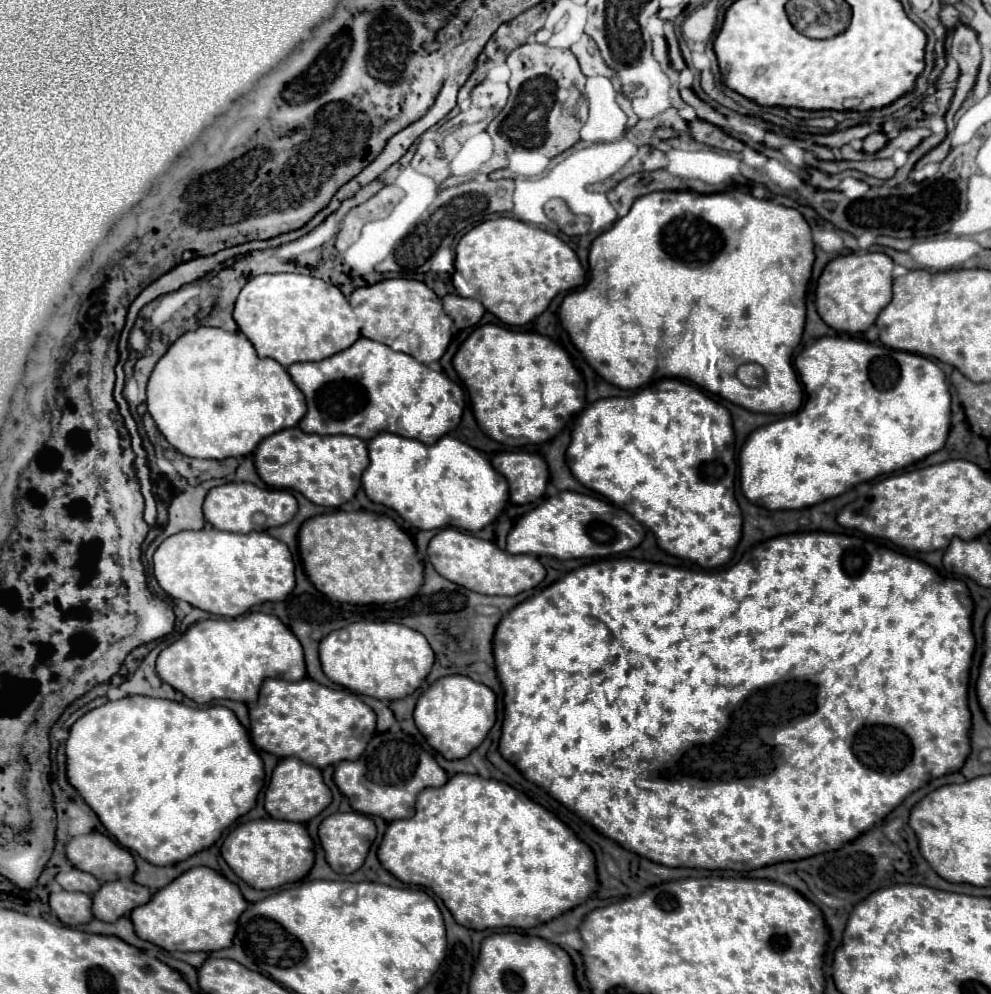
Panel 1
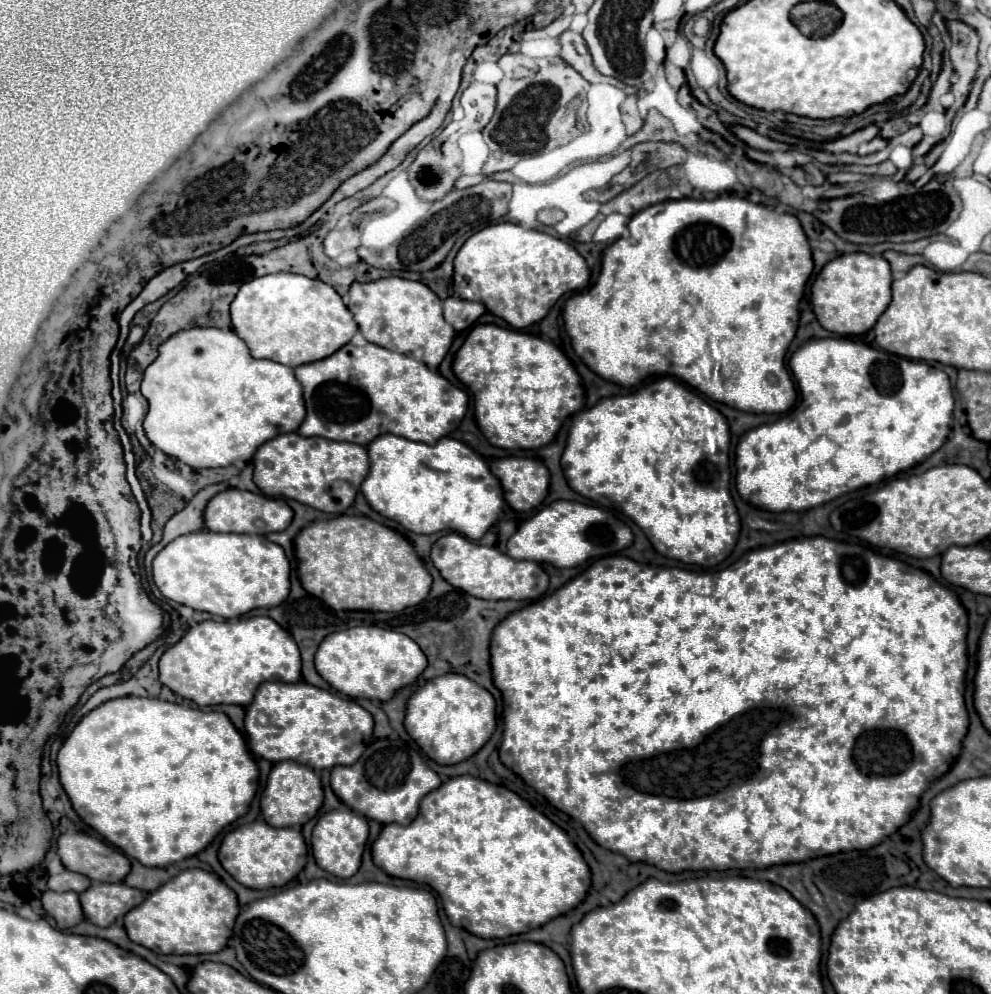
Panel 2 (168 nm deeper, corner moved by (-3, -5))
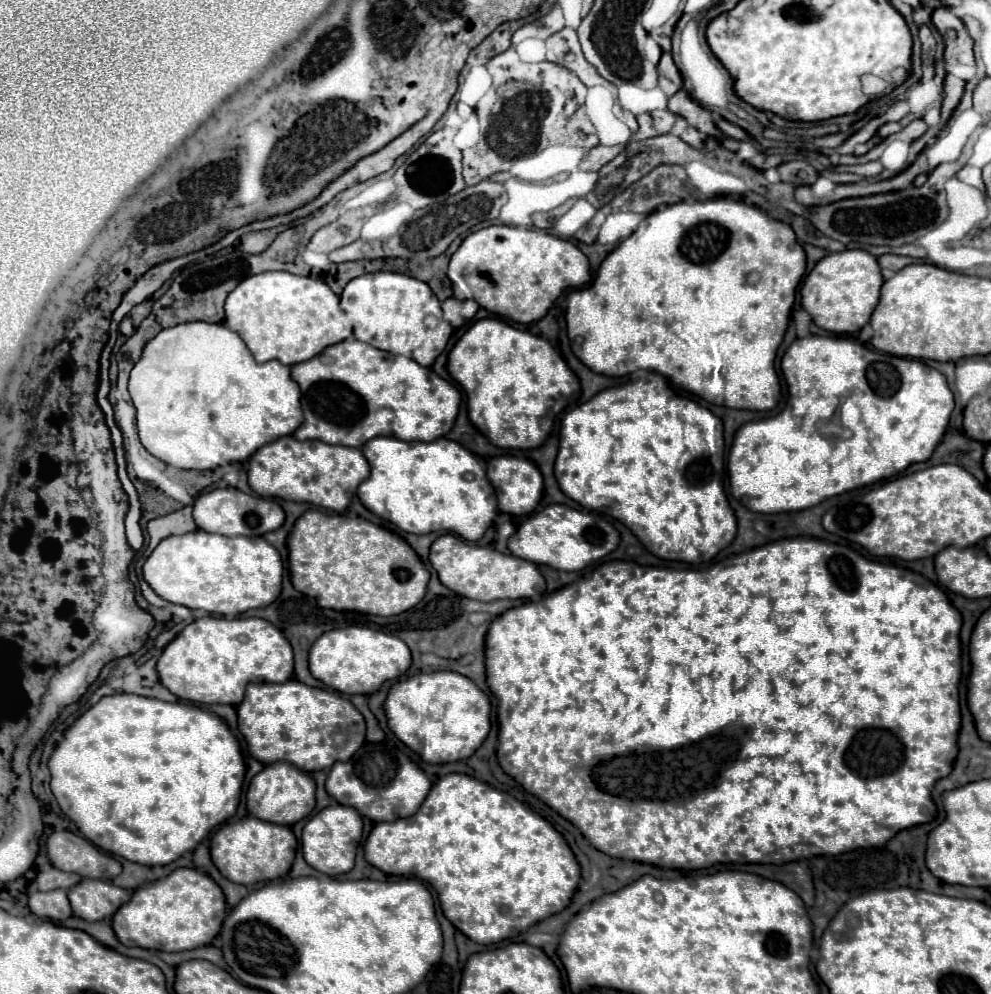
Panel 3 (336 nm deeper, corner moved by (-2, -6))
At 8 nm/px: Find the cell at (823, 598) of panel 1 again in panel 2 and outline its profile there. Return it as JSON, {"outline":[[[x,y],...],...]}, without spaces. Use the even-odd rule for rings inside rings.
{"outline":[[[812,536],[796,538],[756,548],[743,555],[738,561],[718,572],[686,572],[678,568],[662,568],[662,566],[648,566],[638,564],[624,556],[612,556],[612,558],[600,558],[596,560],[588,570],[584,570],[580,576],[572,578],[568,584],[558,588],[554,594],[528,604],[512,614],[508,614],[492,634],[490,644],[490,666],[492,666],[492,678],[494,686],[502,692],[504,698],[504,736],[500,744],[500,760],[504,766],[508,766],[512,772],[516,772],[528,786],[532,786],[536,792],[540,792],[552,806],[566,812],[568,816],[582,822],[586,832],[598,842],[600,846],[618,852],[634,862],[646,862],[666,872],[682,872],[682,870],[748,870],[748,868],[770,868],[776,864],[792,864],[792,862],[804,862],[828,854],[838,852],[850,852],[850,850],[868,850],[882,842],[888,834],[896,832],[904,822],[910,820],[912,810],[920,804],[920,794],[928,788],[928,782],[934,778],[946,774],[950,770],[950,762],[954,762],[960,756],[962,740],[968,732],[968,712],[964,706],[964,674],[966,674],[966,634],[968,634],[968,614],[960,602],[960,598],[950,592],[947,587],[935,581],[928,572],[908,566],[906,562],[898,558],[888,558],[882,554],[876,554],[868,546],[860,544],[846,544],[838,540],[824,538],[824,536]],[[748,752],[760,752],[756,774],[748,774],[742,782],[742,772],[748,768]]]}

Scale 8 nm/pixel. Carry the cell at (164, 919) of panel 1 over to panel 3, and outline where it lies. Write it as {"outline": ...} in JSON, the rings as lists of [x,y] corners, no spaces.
{"outline":[[[175,869],[165,879],[137,887],[131,901],[119,907],[113,915],[113,931],[127,947],[185,951],[211,943],[211,939],[219,933],[225,913],[225,895],[207,873],[197,869]]]}

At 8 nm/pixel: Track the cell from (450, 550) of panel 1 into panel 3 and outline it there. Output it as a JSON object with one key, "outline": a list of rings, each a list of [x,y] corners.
{"outline":[[[441,535],[431,545],[429,561],[439,575],[439,581],[469,599],[495,601],[495,599],[533,599],[545,593],[545,579],[537,565],[513,555],[503,555],[493,547],[469,545],[455,535]]]}

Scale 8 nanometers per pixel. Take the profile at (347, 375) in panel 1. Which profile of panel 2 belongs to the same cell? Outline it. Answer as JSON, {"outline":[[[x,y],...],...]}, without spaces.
{"outline":[[[360,326],[351,341],[338,352],[324,360],[298,366],[294,374],[296,380],[302,384],[308,410],[306,420],[298,428],[298,434],[302,436],[322,436],[330,440],[344,440],[368,446],[374,438],[382,434],[396,434],[414,442],[436,444],[440,438],[448,436],[452,430],[460,426],[468,406],[468,396],[464,390],[450,384],[438,372],[432,372],[428,366],[424,366],[424,362],[368,342]]]}

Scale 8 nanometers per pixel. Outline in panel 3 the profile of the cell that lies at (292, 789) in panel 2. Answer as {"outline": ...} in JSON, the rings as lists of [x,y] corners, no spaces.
{"outline":[[[273,763],[257,773],[247,787],[247,811],[263,821],[293,825],[307,817],[315,807],[315,781],[291,763]]]}

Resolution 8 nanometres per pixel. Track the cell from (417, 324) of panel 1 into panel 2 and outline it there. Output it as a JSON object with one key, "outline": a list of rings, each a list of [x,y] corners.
{"outline":[[[380,278],[376,282],[368,282],[368,284],[354,282],[350,286],[348,310],[354,314],[354,320],[358,322],[360,330],[368,342],[388,348],[392,352],[400,352],[410,358],[416,358],[416,360],[424,362],[430,370],[438,370],[438,366],[444,360],[444,356],[452,344],[452,338],[454,338],[454,328],[442,316],[442,300],[422,282],[412,282],[412,280],[404,280],[404,278]]]}

